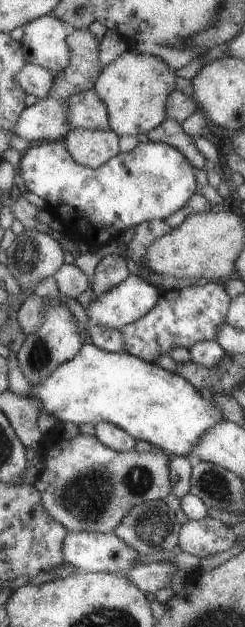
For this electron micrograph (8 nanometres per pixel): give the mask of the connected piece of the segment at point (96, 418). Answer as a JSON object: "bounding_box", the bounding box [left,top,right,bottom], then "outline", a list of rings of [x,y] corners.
{"bounding_box":[28,344,224,456],"outline":[[[94,344],[82,345],[76,357],[56,367],[42,383],[30,385],[28,398],[36,399],[38,409],[55,417],[59,427],[66,423],[96,425],[102,421],[110,422],[125,429],[136,439],[148,441],[159,450],[179,456],[187,456],[210,427],[214,427],[218,421],[224,421],[222,411],[212,403],[211,396],[196,389],[178,372],[172,373],[130,354],[102,351]]]}

